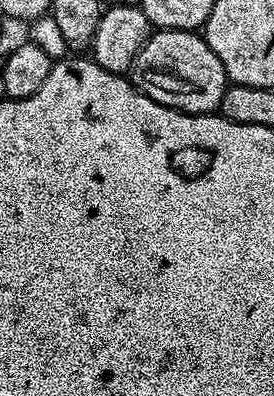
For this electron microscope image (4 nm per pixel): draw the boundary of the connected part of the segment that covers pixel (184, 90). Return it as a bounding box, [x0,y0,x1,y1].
[130,28,230,114]

